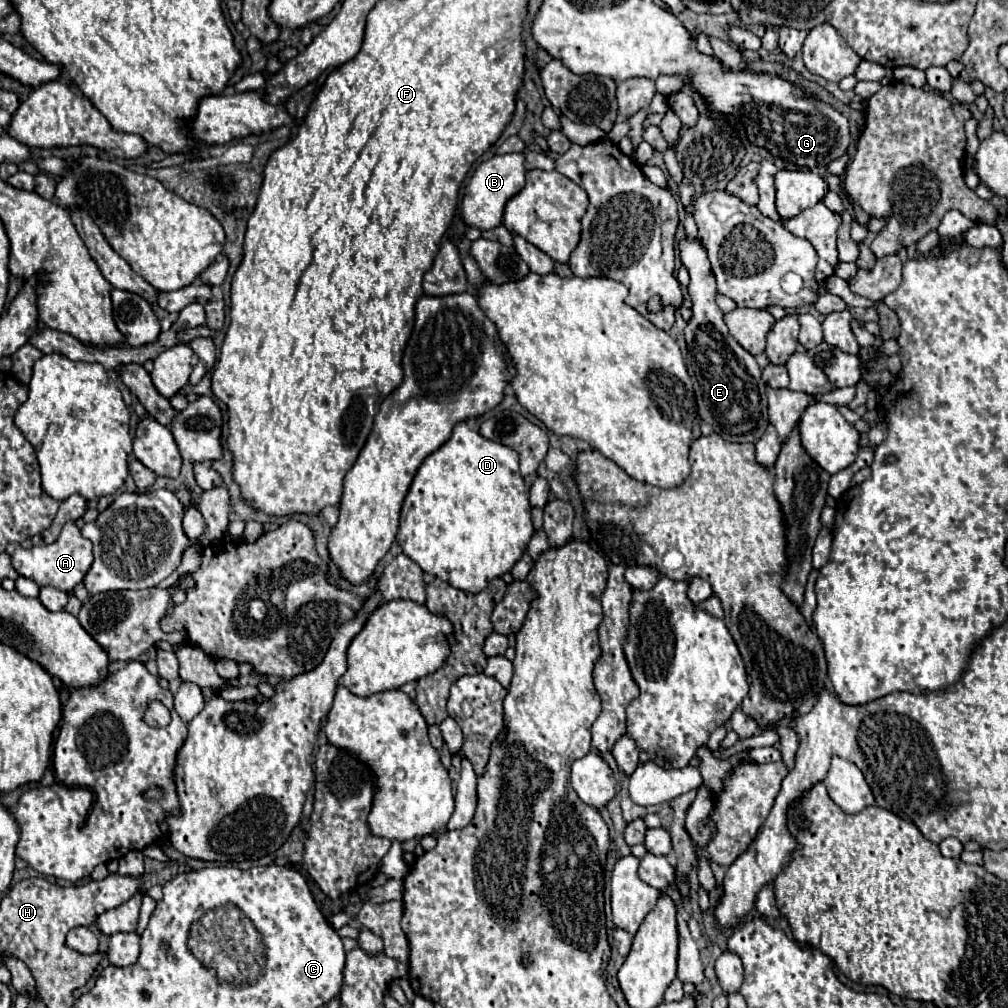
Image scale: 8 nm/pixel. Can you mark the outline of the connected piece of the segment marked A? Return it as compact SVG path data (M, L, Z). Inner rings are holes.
M69 520L63 526L57 542L53 542L49 546L33 546L29 550L19 546L19 548L15 548L11 558L13 558L13 568L21 576L35 580L39 588L53 586L59 590L73 590L85 578L87 570L93 564L93 542L81 536L81 530L75 524L75 520Z

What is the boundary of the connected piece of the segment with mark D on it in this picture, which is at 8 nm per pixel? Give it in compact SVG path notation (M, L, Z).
M457 422L451 438L419 466L409 494L405 496L397 544L415 560L423 572L471 594L481 592L489 580L503 576L521 558L533 536L529 494L519 474L519 456L513 448L487 440L467 422Z

